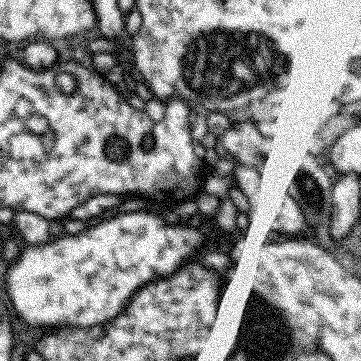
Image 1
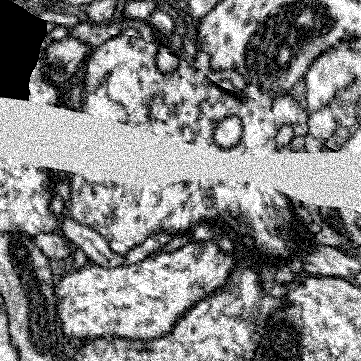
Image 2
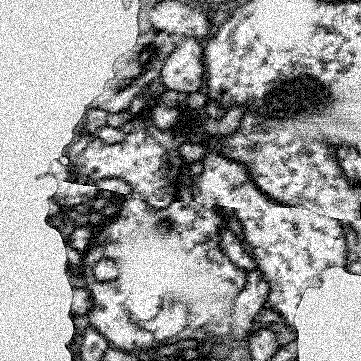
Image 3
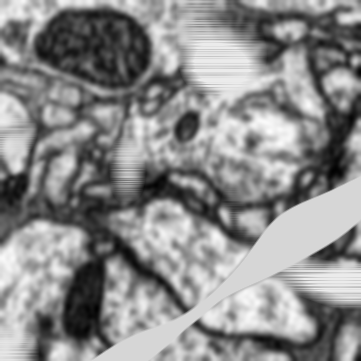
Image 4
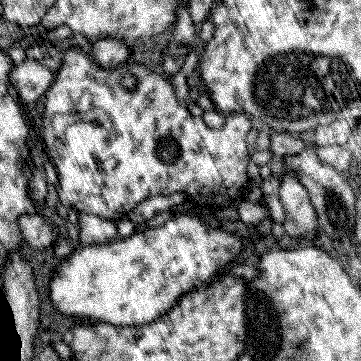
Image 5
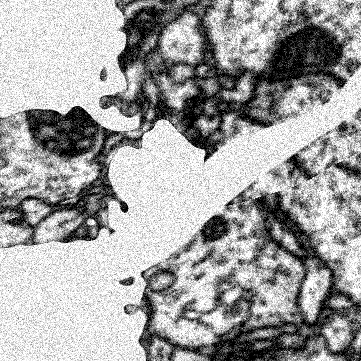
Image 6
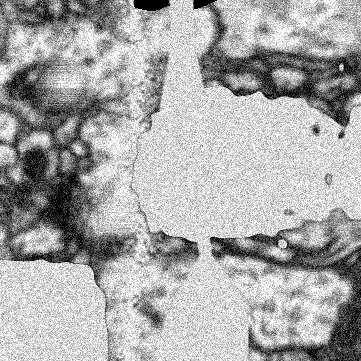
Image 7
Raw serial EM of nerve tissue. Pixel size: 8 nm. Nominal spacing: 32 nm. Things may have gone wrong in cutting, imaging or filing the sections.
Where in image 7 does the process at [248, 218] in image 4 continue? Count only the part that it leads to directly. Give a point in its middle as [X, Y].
[351, 240]

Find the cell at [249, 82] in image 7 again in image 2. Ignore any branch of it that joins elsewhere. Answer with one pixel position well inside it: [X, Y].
[133, 10]

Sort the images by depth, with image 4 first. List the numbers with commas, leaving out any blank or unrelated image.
4, 5, 1, 6, 3, 2, 7

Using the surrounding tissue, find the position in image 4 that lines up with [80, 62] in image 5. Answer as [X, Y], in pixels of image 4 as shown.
[289, 58]

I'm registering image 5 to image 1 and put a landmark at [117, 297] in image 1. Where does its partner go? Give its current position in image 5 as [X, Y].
[158, 302]

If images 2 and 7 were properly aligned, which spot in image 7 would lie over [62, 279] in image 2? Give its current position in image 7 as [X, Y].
[352, 287]

